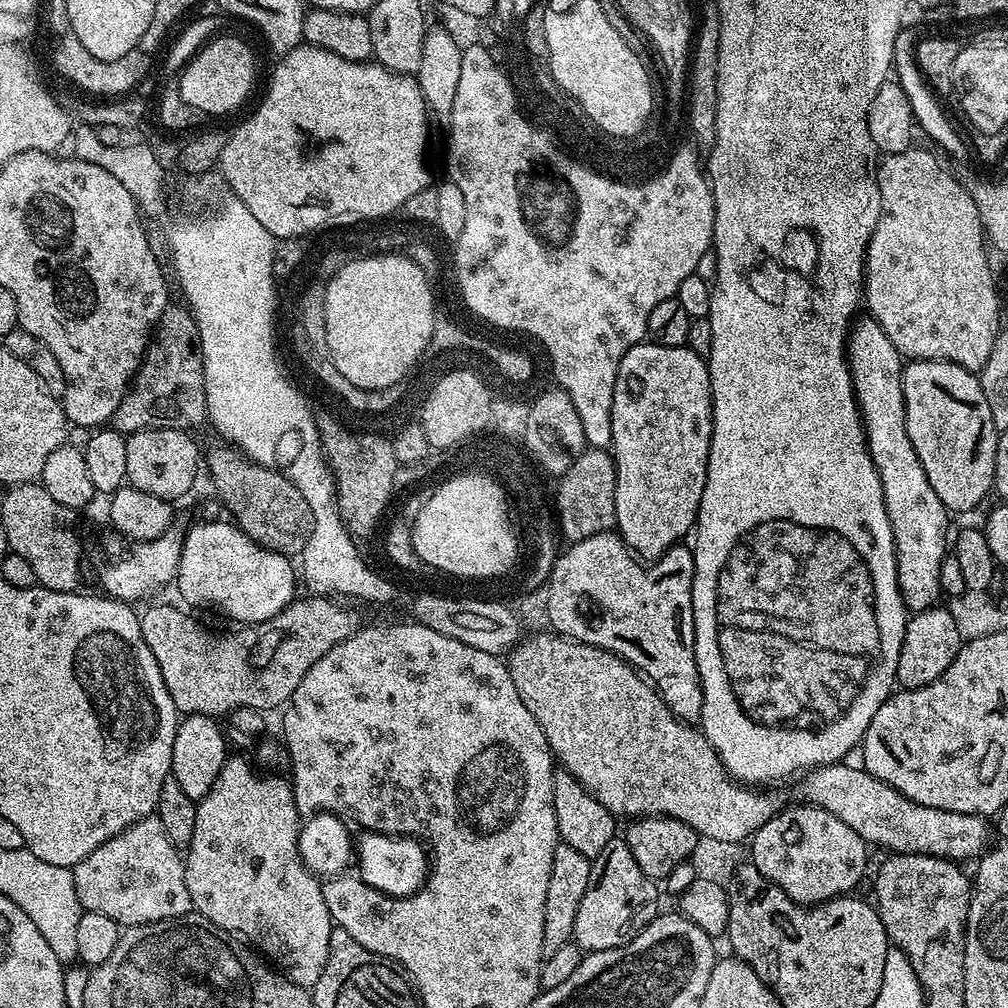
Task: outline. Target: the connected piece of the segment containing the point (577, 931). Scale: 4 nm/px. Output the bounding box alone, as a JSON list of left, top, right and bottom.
[574,838,661,953]

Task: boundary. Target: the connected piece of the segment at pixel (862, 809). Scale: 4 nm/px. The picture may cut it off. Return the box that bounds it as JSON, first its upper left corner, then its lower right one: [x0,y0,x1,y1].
[803,762,994,862]

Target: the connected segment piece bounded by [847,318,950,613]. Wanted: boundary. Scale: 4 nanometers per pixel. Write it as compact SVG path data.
M871 318L857 319L848 333L848 367L852 369L852 385L856 391L856 402L860 405L860 418L864 421L864 439L868 441L868 453L872 456L874 466L884 484L884 501L888 517L892 523L892 533L896 543L896 577L900 583L900 593L905 605L913 613L931 608L941 599L940 575L944 557L950 552L950 532L948 536L948 519L950 513L934 494L930 478L918 460L918 454L910 442L906 426L906 406L904 405L904 365L900 351L886 338L886 330L878 326Z

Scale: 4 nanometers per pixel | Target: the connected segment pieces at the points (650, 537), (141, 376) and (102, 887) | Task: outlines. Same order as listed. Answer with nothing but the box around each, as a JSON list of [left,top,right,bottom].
[[610,342,712,562],[111,303,208,434],[72,814,193,926]]

